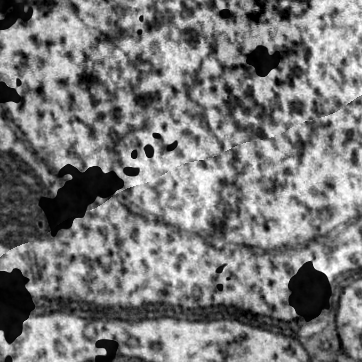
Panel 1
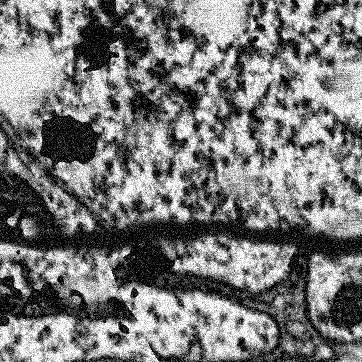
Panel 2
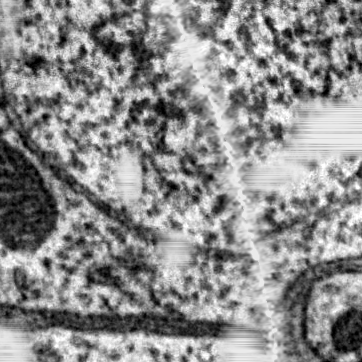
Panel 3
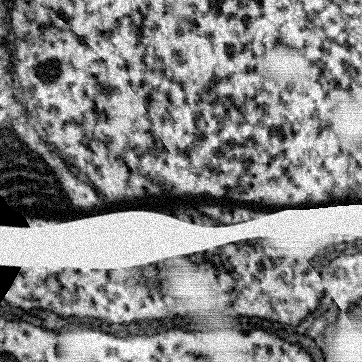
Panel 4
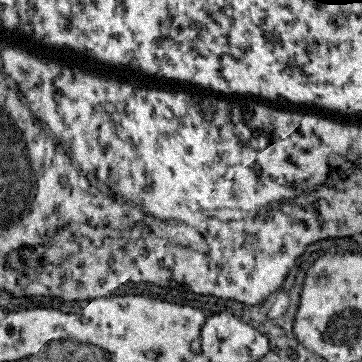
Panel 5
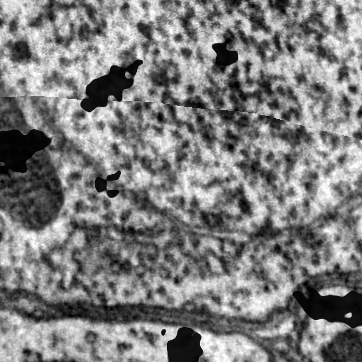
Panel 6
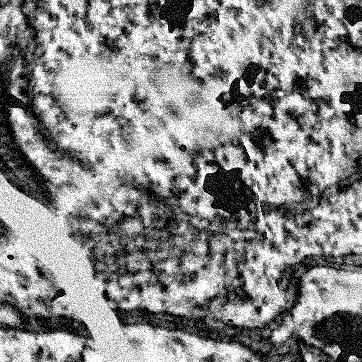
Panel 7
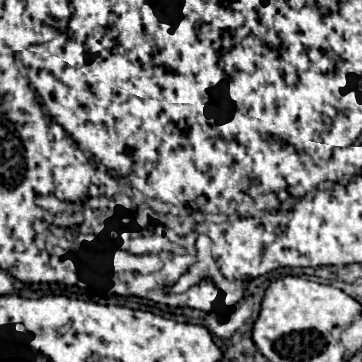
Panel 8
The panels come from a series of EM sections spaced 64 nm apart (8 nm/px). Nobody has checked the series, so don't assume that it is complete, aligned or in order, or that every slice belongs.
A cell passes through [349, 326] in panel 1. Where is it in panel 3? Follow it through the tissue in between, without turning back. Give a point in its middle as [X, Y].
[350, 317]

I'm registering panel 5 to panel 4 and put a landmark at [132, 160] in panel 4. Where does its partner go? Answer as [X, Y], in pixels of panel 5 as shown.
[103, 116]

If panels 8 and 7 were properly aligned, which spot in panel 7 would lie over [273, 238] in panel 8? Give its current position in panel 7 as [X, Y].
[296, 228]

